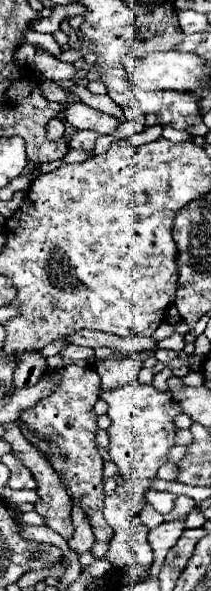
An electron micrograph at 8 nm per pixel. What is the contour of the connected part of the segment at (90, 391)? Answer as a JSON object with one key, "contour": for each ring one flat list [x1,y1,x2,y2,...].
{"contour":[[68,365,58,371,60,385,56,393,40,399,34,407,20,411,18,421,22,421,28,431,40,441,50,443,50,451,44,455,52,469,58,473,62,485,66,487,70,499,78,499,88,523,94,531,96,541,110,541,114,529,102,517,104,509,104,477,102,477,102,457,96,451,96,413,94,403,100,395,100,377,90,365]]}

